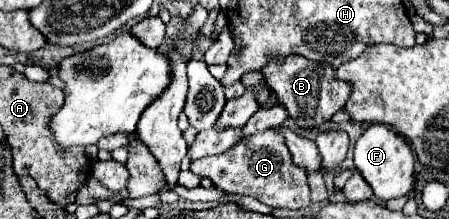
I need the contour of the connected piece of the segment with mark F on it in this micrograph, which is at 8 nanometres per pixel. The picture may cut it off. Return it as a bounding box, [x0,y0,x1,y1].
[354,125,416,201]

